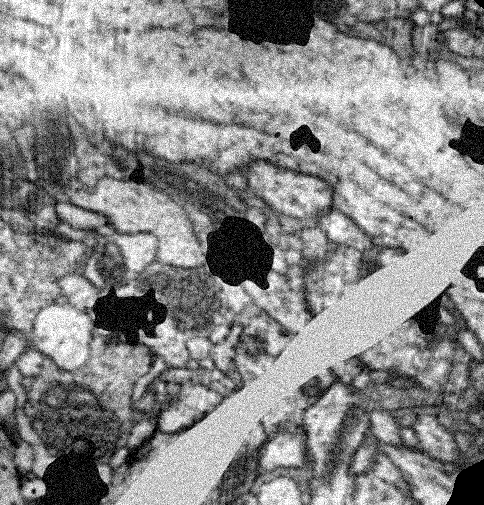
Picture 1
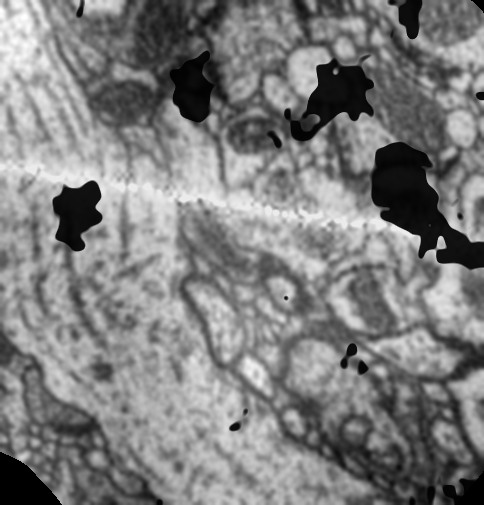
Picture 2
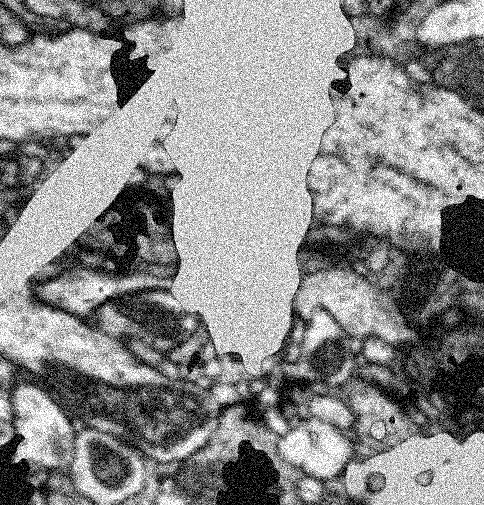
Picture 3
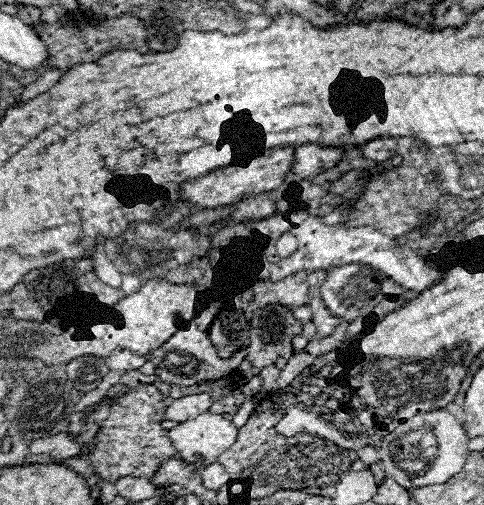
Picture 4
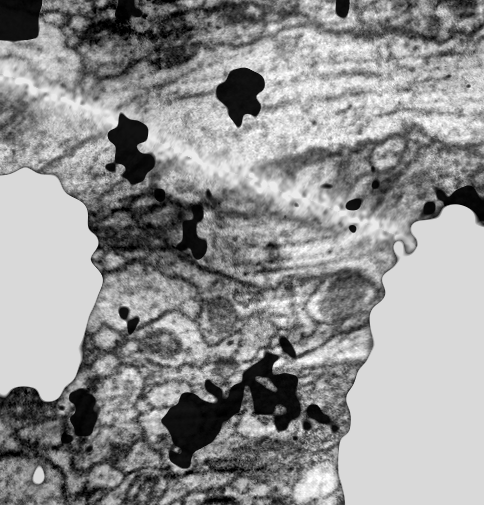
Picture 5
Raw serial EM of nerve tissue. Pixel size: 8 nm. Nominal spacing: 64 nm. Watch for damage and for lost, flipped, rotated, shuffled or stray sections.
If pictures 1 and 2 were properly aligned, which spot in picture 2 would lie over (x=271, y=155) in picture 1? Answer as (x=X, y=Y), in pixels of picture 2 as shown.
(x=191, y=314)

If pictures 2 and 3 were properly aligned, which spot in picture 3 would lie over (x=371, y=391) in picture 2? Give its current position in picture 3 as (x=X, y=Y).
(x=84, y=238)

